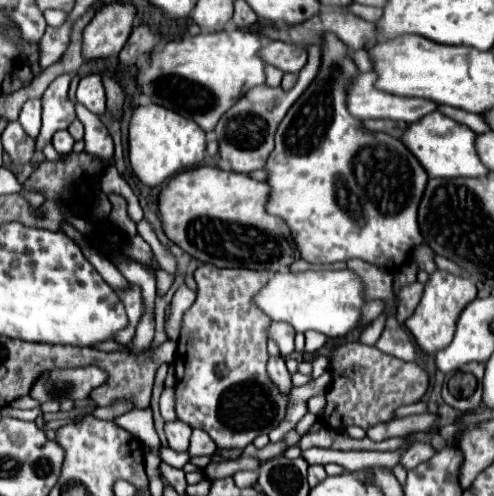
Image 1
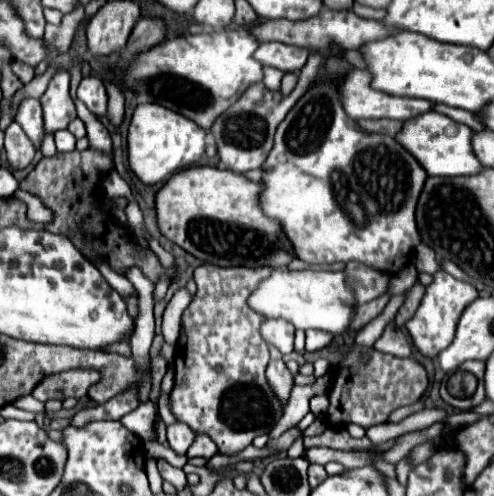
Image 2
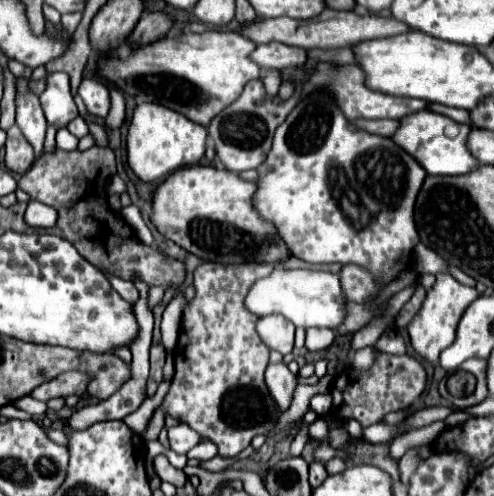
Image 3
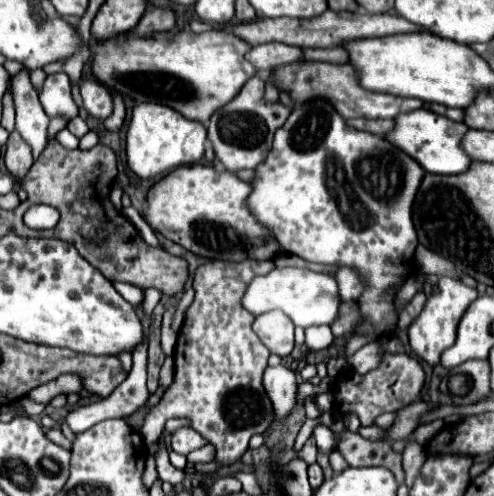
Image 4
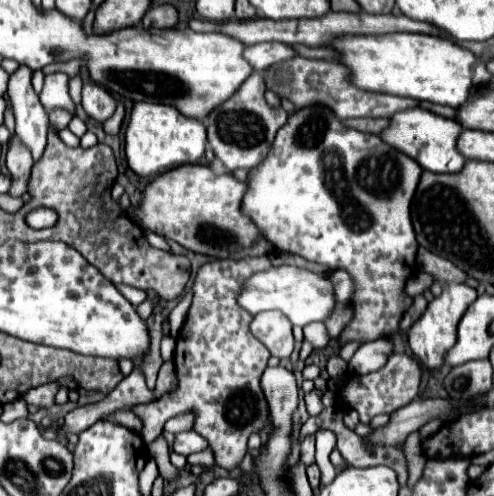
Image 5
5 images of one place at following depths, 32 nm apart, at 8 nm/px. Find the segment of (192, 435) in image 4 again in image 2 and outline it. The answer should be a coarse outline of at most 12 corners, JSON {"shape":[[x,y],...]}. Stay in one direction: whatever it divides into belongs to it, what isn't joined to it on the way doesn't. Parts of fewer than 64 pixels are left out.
{"shape":[[184,422],[168,426],[170,448],[186,454],[196,432]]}

